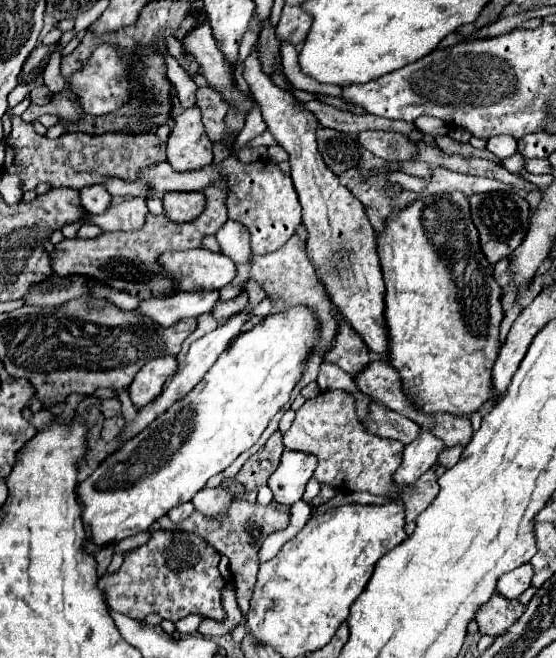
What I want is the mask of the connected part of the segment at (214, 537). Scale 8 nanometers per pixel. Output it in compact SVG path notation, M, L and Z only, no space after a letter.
M235 498L233 504L229 506L229 512L223 520L209 520L205 516L201 516L199 512L195 512L191 518L187 518L187 522L171 522L167 516L159 518L159 528L161 530L183 530L183 532L193 532L197 536L201 536L203 540L207 540L217 552L225 554L229 558L229 570L233 574L233 582L237 588L237 602L239 608L243 610L243 614L249 610L249 600L257 582L257 570L259 570L259 558L257 558L257 550L261 546L261 542L275 530L281 530L289 524L289 516L285 512L275 510L273 506L253 506L243 498Z

